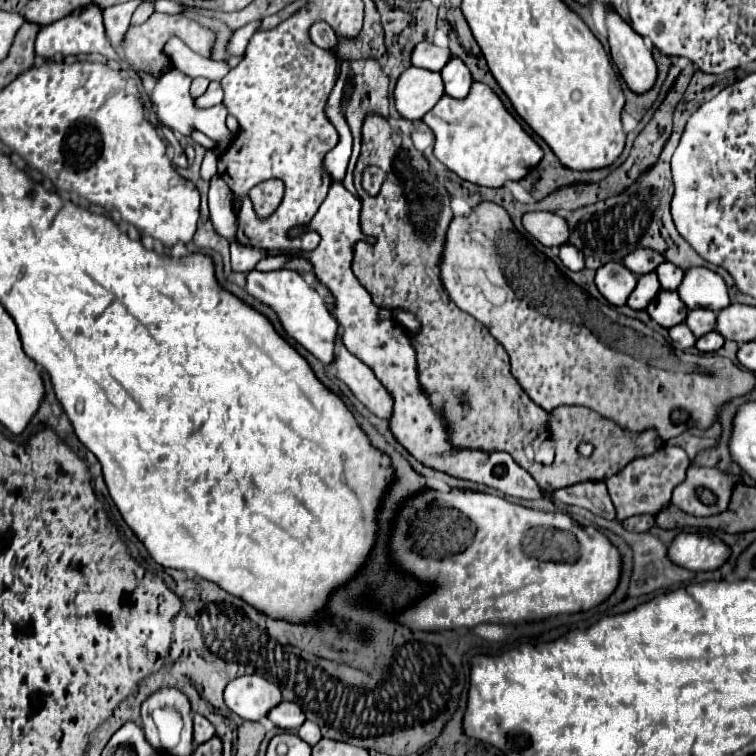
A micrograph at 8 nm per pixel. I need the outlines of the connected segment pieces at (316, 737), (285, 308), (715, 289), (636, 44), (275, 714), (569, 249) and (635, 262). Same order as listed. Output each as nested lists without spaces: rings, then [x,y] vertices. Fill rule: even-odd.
[[[306,721],[302,727],[300,727],[300,731],[298,731],[298,737],[300,739],[304,739],[308,745],[316,745],[318,741],[320,741],[320,729],[318,729],[318,725],[314,725],[312,721]]]
[[[278,269],[270,273],[250,271],[246,279],[246,289],[252,297],[270,305],[278,313],[286,333],[294,337],[300,345],[304,345],[316,359],[326,365],[334,363],[334,339],[338,333],[338,321],[330,315],[330,311],[326,311],[324,299],[306,285],[302,275],[288,269]]]
[[[692,267],[686,271],[684,281],[678,287],[678,295],[688,309],[710,307],[714,313],[718,313],[730,305],[724,279],[704,267]]]
[[[614,11],[606,13],[606,25],[610,33],[610,55],[616,63],[628,89],[642,95],[648,93],[658,77],[656,63],[644,39]]]
[[[282,701],[282,703],[278,703],[270,713],[268,713],[268,719],[274,723],[274,725],[278,725],[280,729],[284,729],[284,731],[294,731],[294,729],[298,729],[302,723],[304,723],[304,713],[302,713],[302,709],[296,705],[296,703],[288,703],[288,701]]]
[[[562,245],[560,247],[560,259],[570,271],[580,271],[584,269],[584,255],[572,245]]]
[[[636,249],[624,259],[626,267],[636,275],[650,273],[664,261],[666,261],[666,257],[662,253],[658,253],[658,251],[654,251],[654,249]]]

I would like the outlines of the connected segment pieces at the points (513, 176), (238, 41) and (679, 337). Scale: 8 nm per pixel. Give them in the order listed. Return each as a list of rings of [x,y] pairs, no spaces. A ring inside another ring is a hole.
[[[474,83],[470,95],[462,101],[444,95],[438,101],[438,107],[428,111],[422,121],[436,135],[434,155],[460,179],[474,185],[498,189],[506,181],[520,181],[544,157],[536,141],[522,129],[522,125],[506,111],[498,95],[484,83]]]
[[[254,21],[254,23],[248,23],[246,27],[238,29],[238,31],[234,33],[232,41],[228,43],[228,53],[230,53],[230,55],[244,55],[244,49],[246,49],[250,37],[254,35],[254,31],[256,31],[258,27],[260,27],[260,21]]]
[[[680,323],[680,325],[669,329],[668,332],[676,349],[690,349],[690,347],[694,347],[694,343],[696,343],[696,337],[694,337],[692,331],[686,327],[686,323]]]

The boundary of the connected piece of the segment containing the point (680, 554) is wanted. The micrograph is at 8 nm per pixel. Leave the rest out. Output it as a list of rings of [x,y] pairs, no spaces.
[[[680,533],[670,545],[670,559],[690,571],[716,571],[720,569],[732,549],[716,535]]]

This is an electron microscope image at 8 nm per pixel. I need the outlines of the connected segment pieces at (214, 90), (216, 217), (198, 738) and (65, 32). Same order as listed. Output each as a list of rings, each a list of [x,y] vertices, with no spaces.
[[[212,81],[210,87],[208,87],[208,91],[206,91],[202,97],[196,99],[196,105],[198,105],[198,107],[200,107],[200,105],[202,105],[202,107],[210,107],[212,103],[218,103],[222,97],[224,97],[224,91],[222,91],[220,81]]]
[[[216,174],[210,180],[208,205],[214,231],[226,239],[236,237],[236,215],[232,213],[233,194],[224,180]]]
[[[194,713],[194,747],[206,743],[212,735],[214,735],[212,723],[210,723],[206,717]]]
[[[86,5],[80,9],[74,9],[68,17],[62,17],[46,27],[40,27],[38,37],[36,37],[36,55],[40,59],[54,59],[56,53],[62,53],[64,57],[68,55],[104,55],[104,57],[116,57],[112,45],[108,43],[104,23],[102,23],[102,9],[98,5]]]

